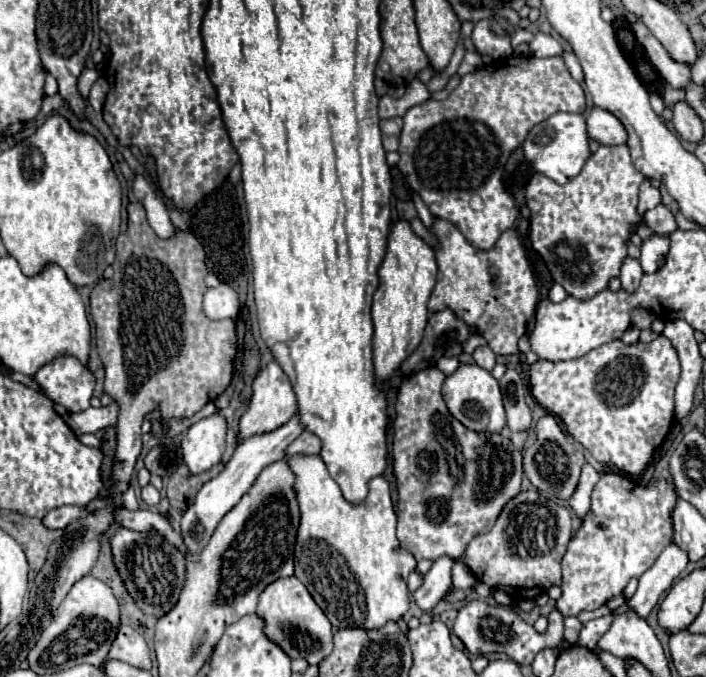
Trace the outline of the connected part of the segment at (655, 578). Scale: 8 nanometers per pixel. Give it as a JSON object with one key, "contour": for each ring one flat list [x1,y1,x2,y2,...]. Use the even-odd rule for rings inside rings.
{"contour":[[672,542,670,546,664,548,664,552,658,556,652,568,640,576,634,598,620,606,614,614,622,614,626,608,634,608,638,616,646,618,656,606,660,594,672,586,674,578,678,578,686,566,688,566,686,552]]}

